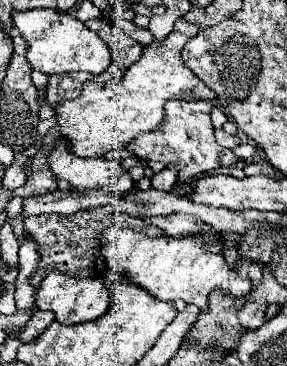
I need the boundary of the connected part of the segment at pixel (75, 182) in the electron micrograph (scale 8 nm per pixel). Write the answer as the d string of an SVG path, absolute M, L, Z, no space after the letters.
M66 141L58 143L54 157L48 157L48 167L56 175L70 183L70 187L80 189L96 189L96 187L110 187L114 193L128 193L134 187L128 171L118 161L100 159L82 159L76 157L66 149Z

